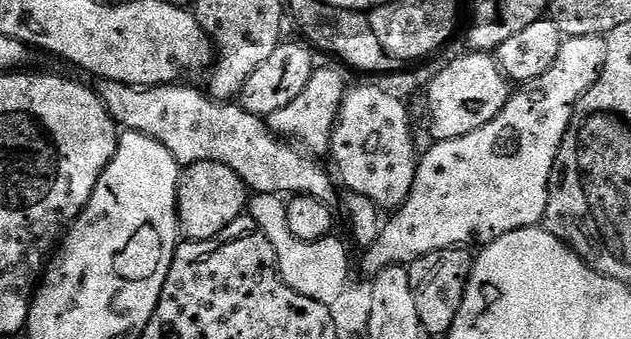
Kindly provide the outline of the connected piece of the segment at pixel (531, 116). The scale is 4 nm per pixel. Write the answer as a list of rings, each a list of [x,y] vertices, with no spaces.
[[[604,37],[565,38],[555,64],[543,76],[524,83],[491,124],[483,124],[483,128],[475,128],[475,132],[467,132],[467,136],[455,140],[433,142],[430,150],[420,155],[415,184],[407,200],[390,217],[394,218],[382,225],[377,242],[364,251],[366,275],[378,274],[385,266],[411,264],[436,250],[465,248],[470,245],[468,242],[488,244],[507,232],[536,227],[547,212],[549,177],[553,174],[559,144],[563,144],[563,136],[571,124],[575,104],[599,80],[604,63]]]

